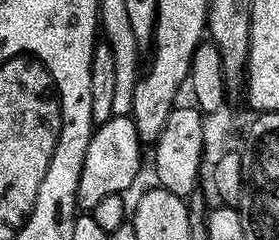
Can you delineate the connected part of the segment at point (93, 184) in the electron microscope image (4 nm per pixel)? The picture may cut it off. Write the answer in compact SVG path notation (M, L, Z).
M115 114L108 122L97 125L90 133L88 150L80 170L77 207L92 210L96 202L109 196L122 196L134 184L138 171L142 168L144 145L138 136L133 119L129 115Z

